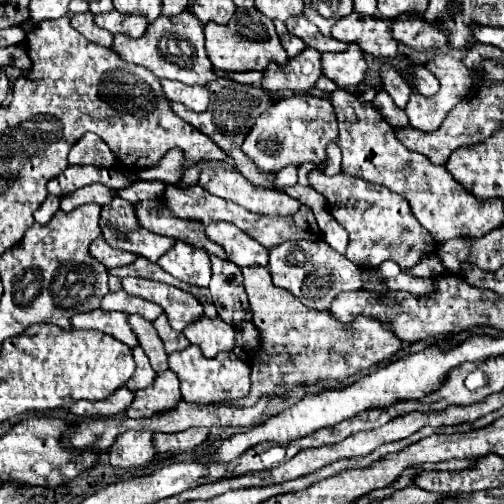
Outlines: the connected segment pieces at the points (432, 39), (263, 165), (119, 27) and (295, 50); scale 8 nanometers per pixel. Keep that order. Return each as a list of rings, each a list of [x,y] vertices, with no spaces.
[[[398,16],[392,20],[390,32],[396,42],[418,52],[442,48],[446,44],[444,32],[432,28],[432,24],[424,24],[422,16]]]
[[[294,94],[274,102],[264,114],[258,116],[256,124],[250,128],[242,152],[264,172],[278,172],[290,164],[324,164],[326,144],[338,140],[336,114],[328,98]]]
[[[116,10],[108,12],[108,14],[96,14],[94,22],[100,28],[106,28],[112,34],[126,34],[132,38],[140,38],[148,26],[146,16],[142,14],[120,14]]]
[[[274,20],[274,26],[276,26],[276,32],[278,32],[278,36],[280,36],[280,42],[282,42],[282,46],[284,46],[284,50],[288,52],[290,58],[294,58],[294,56],[298,56],[300,52],[306,50],[306,44],[304,44],[300,38],[296,38],[294,34],[290,34],[284,22]]]

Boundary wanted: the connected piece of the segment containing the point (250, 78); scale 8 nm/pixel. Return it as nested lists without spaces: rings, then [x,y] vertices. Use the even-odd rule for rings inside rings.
[[[246,72],[246,74],[224,74],[228,80],[234,80],[238,84],[250,84],[250,86],[260,86],[260,76],[262,72]]]

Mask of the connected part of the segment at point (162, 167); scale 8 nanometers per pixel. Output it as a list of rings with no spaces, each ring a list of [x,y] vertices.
[[[172,150],[172,152],[168,152],[168,156],[164,156],[164,160],[160,160],[158,168],[146,168],[144,172],[136,172],[136,174],[142,180],[162,180],[162,182],[174,184],[182,178],[180,160],[182,160],[182,152]]]

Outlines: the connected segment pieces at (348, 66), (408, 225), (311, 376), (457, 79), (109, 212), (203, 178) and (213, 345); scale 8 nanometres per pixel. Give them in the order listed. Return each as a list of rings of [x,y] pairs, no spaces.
[[[350,44],[348,50],[340,54],[322,54],[322,74],[346,90],[364,80],[366,68],[368,64],[356,44]]]
[[[312,170],[308,174],[310,186],[320,192],[330,208],[330,214],[334,220],[346,228],[350,234],[350,244],[346,250],[346,258],[352,260],[360,268],[378,268],[384,260],[394,260],[400,264],[402,272],[412,274],[410,270],[432,250],[422,250],[420,236],[424,228],[418,224],[418,220],[412,216],[412,210],[408,208],[408,202],[400,198],[396,192],[378,186],[368,184],[354,176],[344,176],[344,182],[332,188],[332,176],[326,176],[320,170]]]
[[[250,266],[242,268],[244,288],[252,306],[252,322],[260,332],[260,350],[252,360],[252,390],[246,398],[226,402],[234,408],[254,406],[262,396],[280,396],[300,384],[316,384],[320,380],[344,382],[348,376],[366,370],[382,360],[394,356],[400,348],[400,340],[392,336],[380,322],[372,318],[356,318],[352,328],[340,328],[338,320],[332,320],[330,312],[310,312],[296,296],[272,284],[268,268]]]
[[[438,54],[430,64],[426,64],[426,68],[432,68],[432,72],[436,72],[436,78],[440,80],[440,92],[436,96],[416,96],[416,92],[410,94],[410,100],[406,104],[406,114],[410,118],[410,126],[422,132],[434,132],[436,128],[440,128],[442,120],[446,118],[446,114],[456,106],[456,102],[460,102],[466,96],[471,77],[469,69],[464,66],[462,60],[446,56],[446,54]]]
[[[114,198],[100,212],[100,228],[102,238],[116,250],[132,252],[146,260],[156,262],[162,254],[166,254],[176,242],[168,240],[168,236],[156,236],[140,228],[132,204],[120,198]]]
[[[204,168],[200,170],[200,182],[204,190],[208,190],[214,196],[220,196],[224,200],[230,200],[254,214],[264,216],[290,216],[294,214],[302,204],[298,200],[292,200],[280,190],[268,190],[268,188],[256,188],[244,180],[236,170],[224,170],[224,168]]]
[[[202,316],[194,324],[190,324],[190,328],[184,330],[184,336],[192,344],[200,346],[200,350],[208,358],[212,358],[220,352],[232,352],[232,348],[236,346],[234,334],[236,334],[234,326],[224,324],[220,318],[208,320],[206,316]]]

